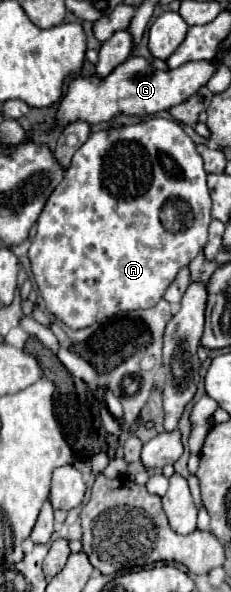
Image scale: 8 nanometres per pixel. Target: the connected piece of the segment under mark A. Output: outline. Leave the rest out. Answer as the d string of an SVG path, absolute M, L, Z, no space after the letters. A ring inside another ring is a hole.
M144 118L142 122L134 124L134 126L122 126L122 128L112 128L112 130L102 130L96 134L90 134L90 138L86 140L84 146L80 146L72 158L70 168L66 170L64 180L58 184L58 188L52 192L52 196L48 198L46 206L40 214L40 226L36 232L36 238L30 244L28 250L28 258L32 264L32 274L34 274L34 282L40 290L40 296L46 302L46 308L50 314L54 314L60 322L64 322L68 328L72 330L80 330L86 326L92 326L94 322L100 322L102 318L110 318L118 312L128 312L128 310L140 310L140 308L152 308L166 292L166 288L170 286L170 282L174 280L176 272L184 266L188 266L198 252L206 246L206 238L208 238L208 224L210 224L210 190L206 186L206 170L202 166L202 156L196 152L196 144L190 140L190 136L180 128L178 122L174 120L166 120L166 118ZM170 198L178 198L182 202L188 204L190 208L190 218L186 214L186 218L178 218L178 234L168 232L162 222L160 222L160 210L164 206L166 200Z

